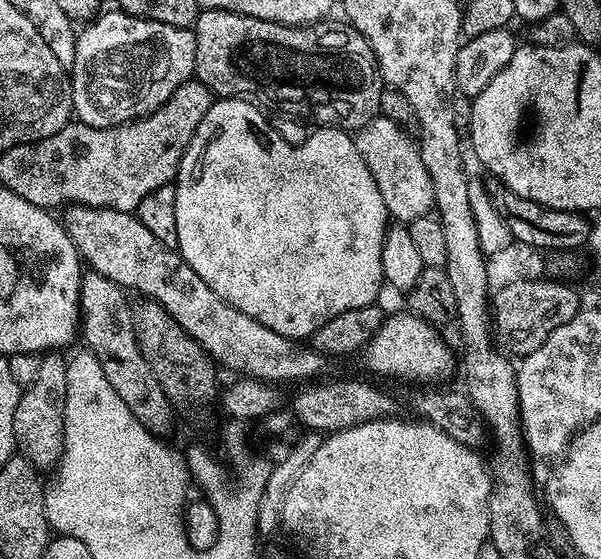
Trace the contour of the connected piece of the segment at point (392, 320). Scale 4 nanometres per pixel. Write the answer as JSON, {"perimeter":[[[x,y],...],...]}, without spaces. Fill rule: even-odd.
{"perimeter":[[[387,314],[380,329],[366,342],[360,357],[374,375],[391,375],[394,379],[407,379],[410,385],[438,385],[456,371],[456,355],[450,352],[442,340],[437,326],[426,322],[418,315]]]}

